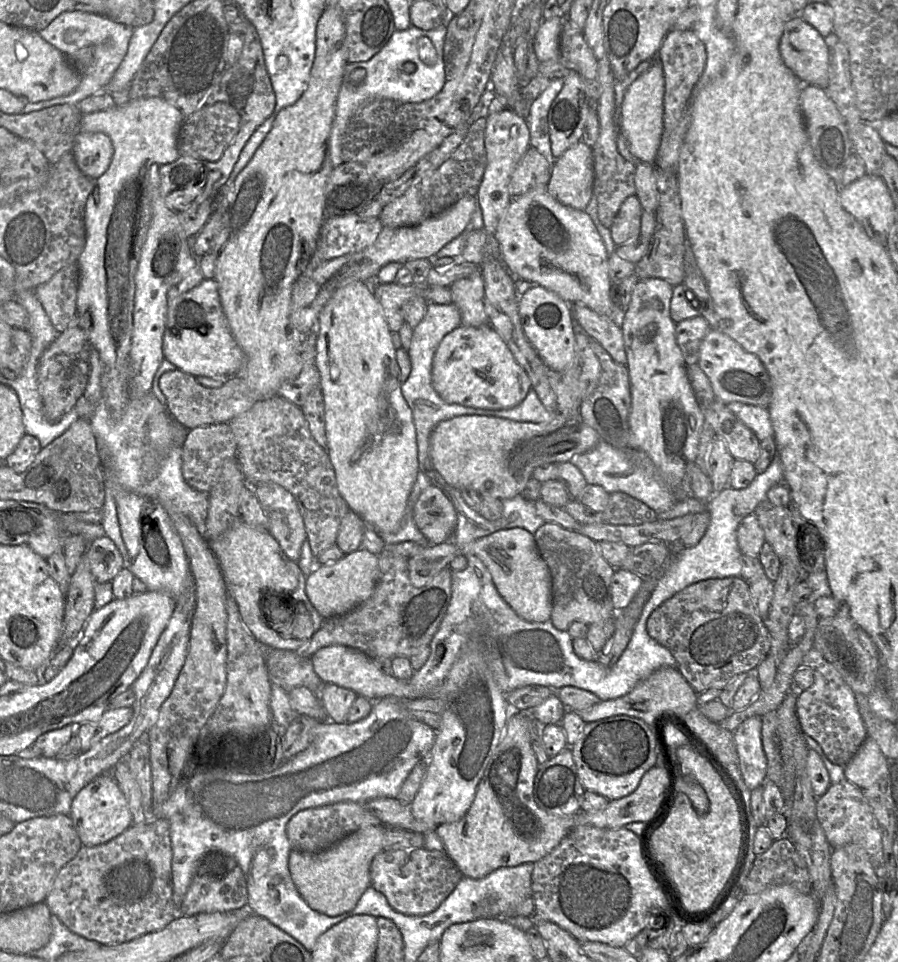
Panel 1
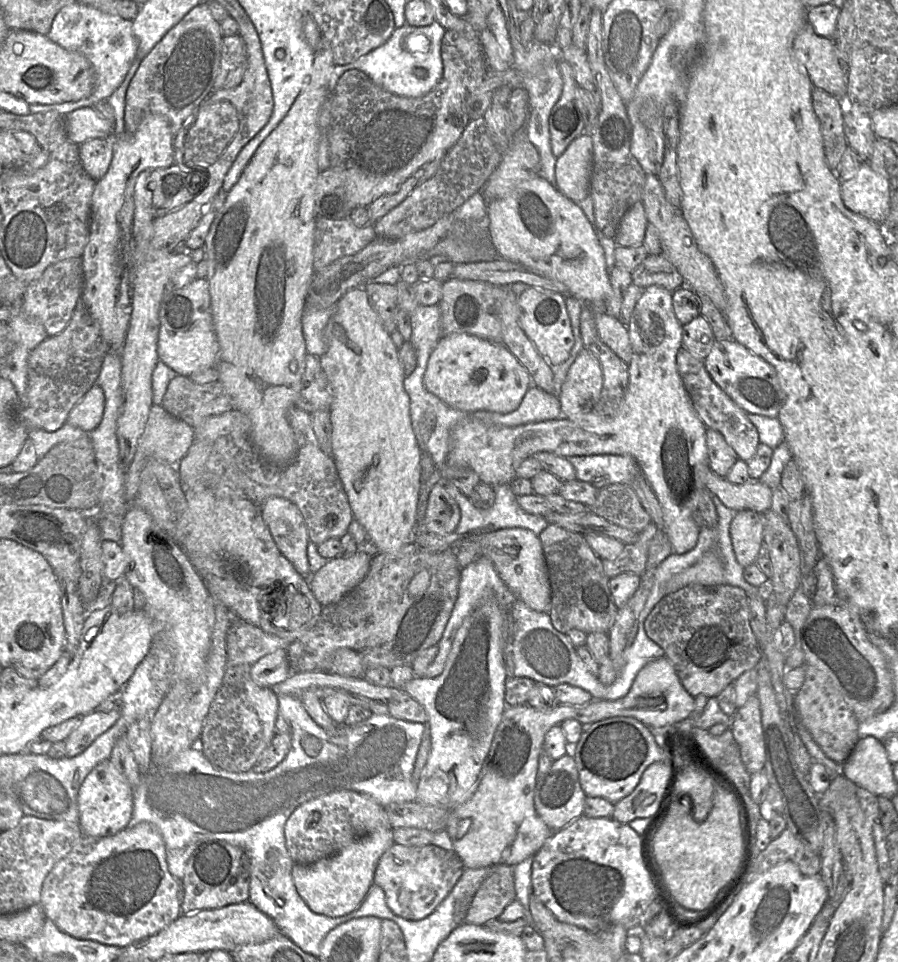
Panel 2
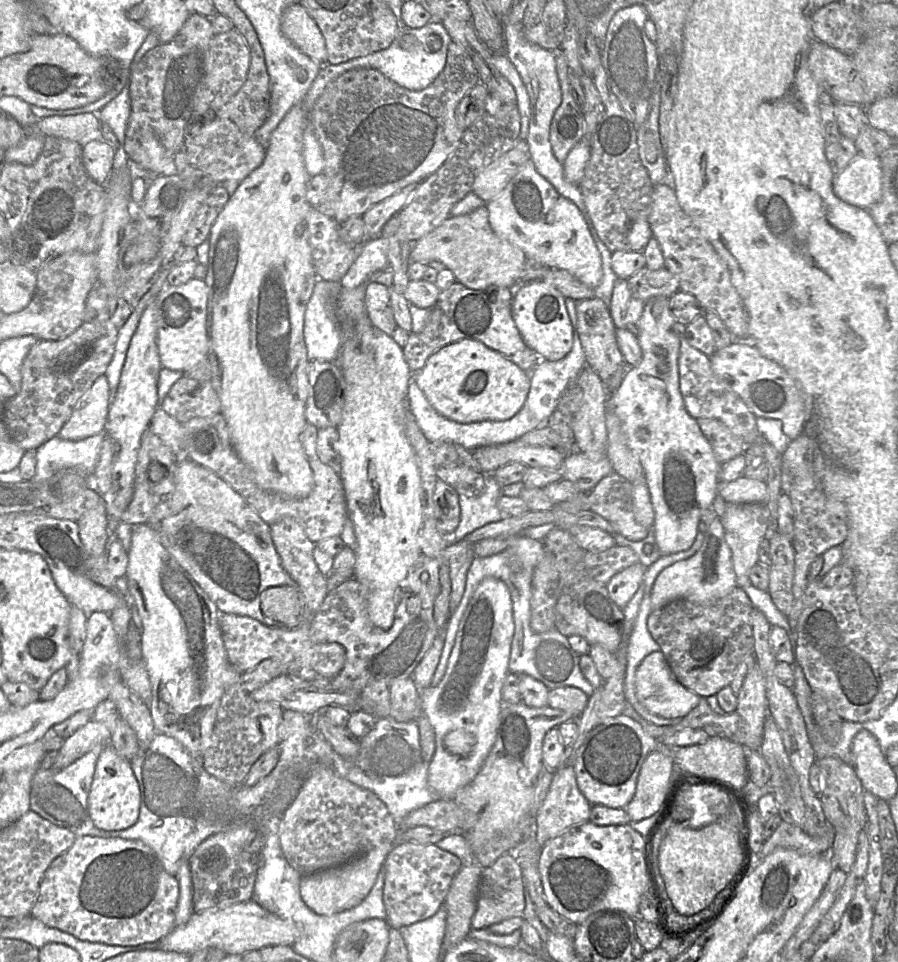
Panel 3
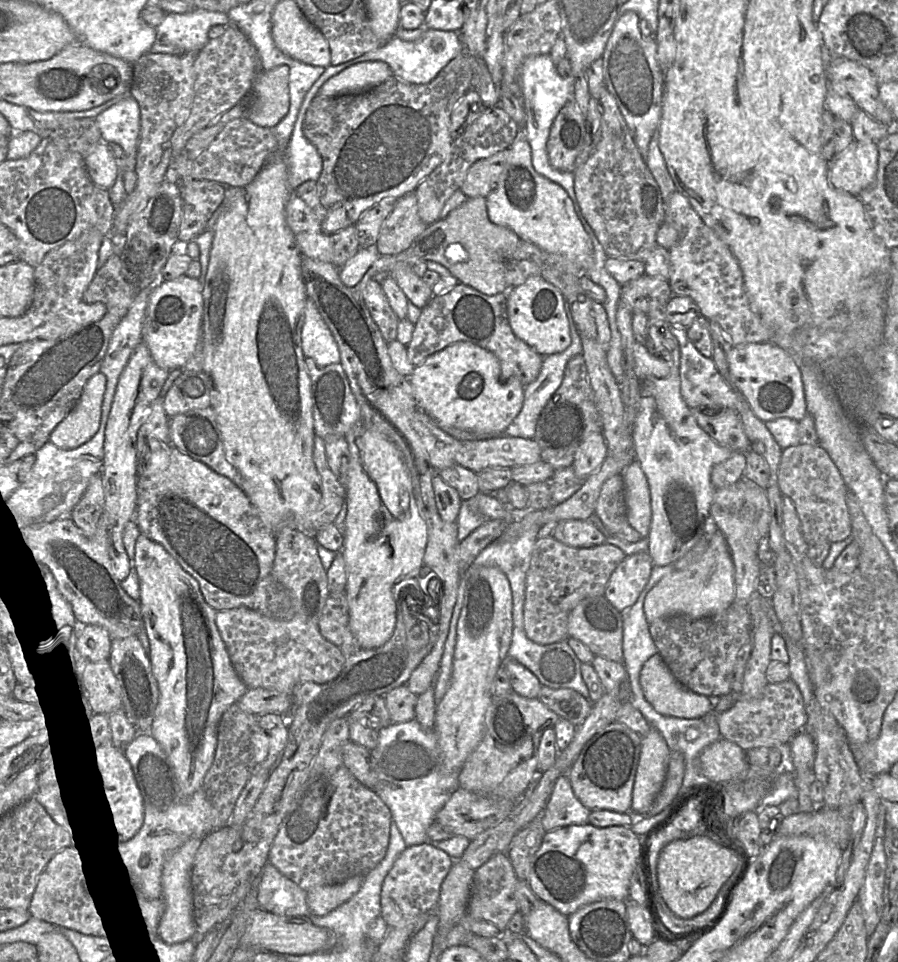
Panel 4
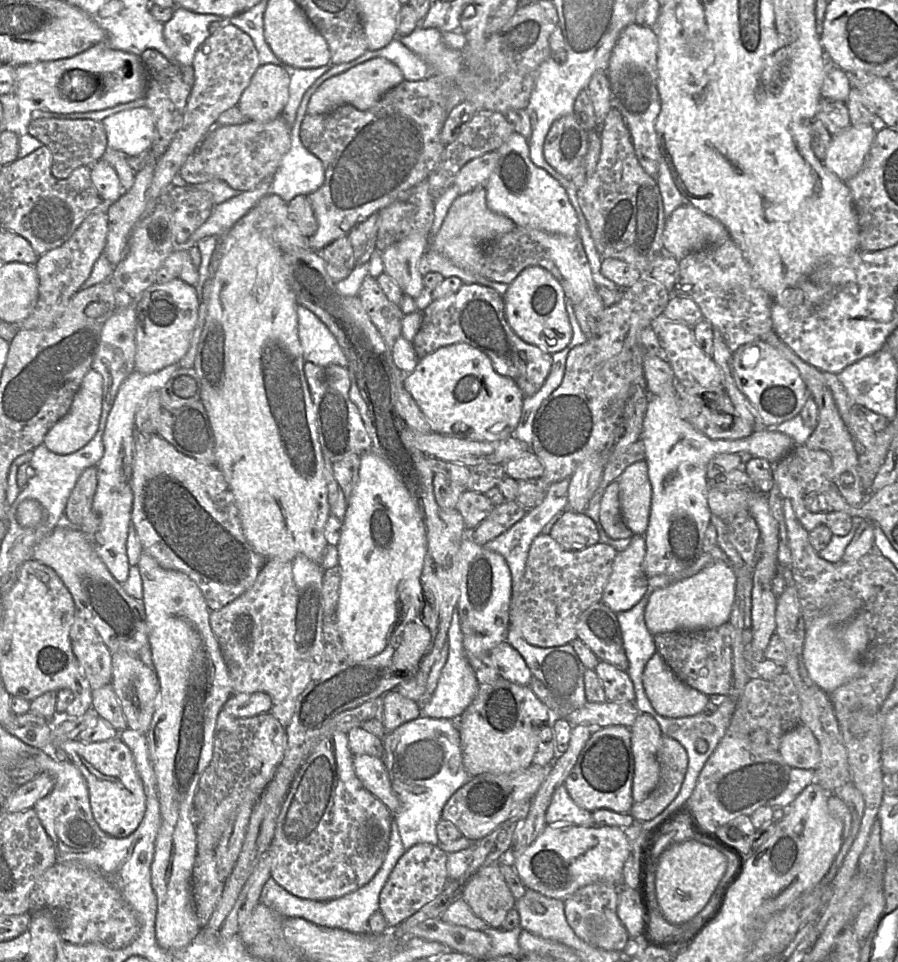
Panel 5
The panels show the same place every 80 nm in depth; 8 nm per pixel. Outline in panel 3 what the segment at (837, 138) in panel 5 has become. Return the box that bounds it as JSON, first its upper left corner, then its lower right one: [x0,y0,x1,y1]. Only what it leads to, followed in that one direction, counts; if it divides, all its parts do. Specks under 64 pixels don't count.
[833,152,881,209]

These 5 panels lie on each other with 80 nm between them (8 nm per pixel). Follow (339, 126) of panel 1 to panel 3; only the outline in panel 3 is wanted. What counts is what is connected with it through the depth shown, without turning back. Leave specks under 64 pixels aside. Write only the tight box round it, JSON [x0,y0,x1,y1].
[302,19,452,120]

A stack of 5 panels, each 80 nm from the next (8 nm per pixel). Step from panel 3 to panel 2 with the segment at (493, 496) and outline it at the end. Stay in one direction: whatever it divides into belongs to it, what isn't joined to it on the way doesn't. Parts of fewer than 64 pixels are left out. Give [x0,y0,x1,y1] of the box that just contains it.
[440,478,549,535]

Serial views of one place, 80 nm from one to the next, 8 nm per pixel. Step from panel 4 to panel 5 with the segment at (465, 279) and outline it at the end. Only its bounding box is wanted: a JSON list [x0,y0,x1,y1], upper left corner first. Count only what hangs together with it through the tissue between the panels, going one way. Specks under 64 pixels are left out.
[430,186,515,276]

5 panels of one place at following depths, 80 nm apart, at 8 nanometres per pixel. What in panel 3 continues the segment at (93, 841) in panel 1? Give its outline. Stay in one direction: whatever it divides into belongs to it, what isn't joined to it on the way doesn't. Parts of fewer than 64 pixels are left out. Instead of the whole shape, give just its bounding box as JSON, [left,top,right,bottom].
[88,744,140,831]

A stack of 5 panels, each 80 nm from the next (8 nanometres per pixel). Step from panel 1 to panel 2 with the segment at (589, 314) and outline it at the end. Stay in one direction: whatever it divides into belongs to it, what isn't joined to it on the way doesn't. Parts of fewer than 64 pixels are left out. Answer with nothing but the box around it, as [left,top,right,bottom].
[595,314,632,365]

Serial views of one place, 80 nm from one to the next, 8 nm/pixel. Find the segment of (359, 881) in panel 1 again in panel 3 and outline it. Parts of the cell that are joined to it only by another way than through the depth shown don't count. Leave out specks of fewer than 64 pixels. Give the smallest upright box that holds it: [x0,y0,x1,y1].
[300,843,393,916]

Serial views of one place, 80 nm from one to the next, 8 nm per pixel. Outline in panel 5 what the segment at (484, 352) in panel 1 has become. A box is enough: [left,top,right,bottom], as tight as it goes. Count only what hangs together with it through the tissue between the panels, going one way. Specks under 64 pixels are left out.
[404,343,524,442]

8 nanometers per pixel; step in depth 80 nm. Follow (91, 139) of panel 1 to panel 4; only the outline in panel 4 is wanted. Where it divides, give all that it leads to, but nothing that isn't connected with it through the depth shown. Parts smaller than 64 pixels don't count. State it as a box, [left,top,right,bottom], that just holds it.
[84,143,118,191]

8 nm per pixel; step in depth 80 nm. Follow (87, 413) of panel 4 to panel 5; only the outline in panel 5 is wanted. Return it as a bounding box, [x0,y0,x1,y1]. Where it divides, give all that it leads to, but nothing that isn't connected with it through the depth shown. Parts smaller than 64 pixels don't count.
[44,370,103,455]

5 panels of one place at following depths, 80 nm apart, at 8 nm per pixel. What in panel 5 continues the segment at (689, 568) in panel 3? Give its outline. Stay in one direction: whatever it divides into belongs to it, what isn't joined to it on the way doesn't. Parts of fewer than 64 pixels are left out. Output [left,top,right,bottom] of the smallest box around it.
[644,560,735,635]

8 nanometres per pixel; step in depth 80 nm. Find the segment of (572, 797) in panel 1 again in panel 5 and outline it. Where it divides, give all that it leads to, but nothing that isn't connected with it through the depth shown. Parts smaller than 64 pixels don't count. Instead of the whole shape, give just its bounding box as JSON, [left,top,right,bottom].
[546,784,595,827]

